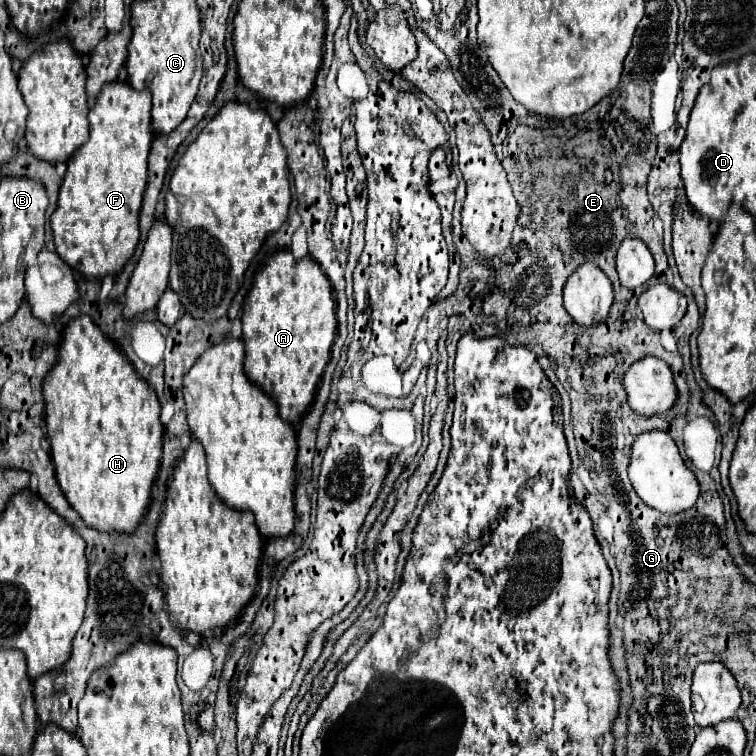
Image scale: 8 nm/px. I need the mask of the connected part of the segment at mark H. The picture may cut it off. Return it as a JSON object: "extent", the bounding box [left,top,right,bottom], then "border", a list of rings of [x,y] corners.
{"extent":[44,316,164,534],"border":[[[78,316],[64,328],[58,348],[58,364],[44,380],[44,398],[52,462],[66,500],[86,526],[104,532],[132,534],[150,504],[152,484],[162,458],[164,426],[160,422],[160,402],[156,392],[138,376],[132,364],[124,360],[116,344],[102,334],[90,316]]]}

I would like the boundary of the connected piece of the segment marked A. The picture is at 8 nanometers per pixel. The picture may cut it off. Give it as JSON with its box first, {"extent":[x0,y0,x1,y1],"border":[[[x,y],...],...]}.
{"extent":[242,250,338,420],"border":[[[288,250],[270,256],[246,298],[242,326],[246,376],[276,400],[282,420],[300,420],[308,412],[318,380],[330,362],[330,348],[338,328],[332,286],[320,266],[310,256],[296,260]]]}

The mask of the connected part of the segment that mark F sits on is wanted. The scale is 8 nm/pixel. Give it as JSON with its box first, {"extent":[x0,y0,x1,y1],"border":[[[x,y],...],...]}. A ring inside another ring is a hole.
{"extent":[50,82,154,276],"border":[[[126,82],[106,84],[88,114],[88,142],[68,160],[50,228],[56,254],[82,276],[116,276],[140,242],[140,210],[148,182],[148,152],[154,140],[150,100],[148,90],[132,90]],[[102,160],[108,160],[106,176],[102,174]]]}

